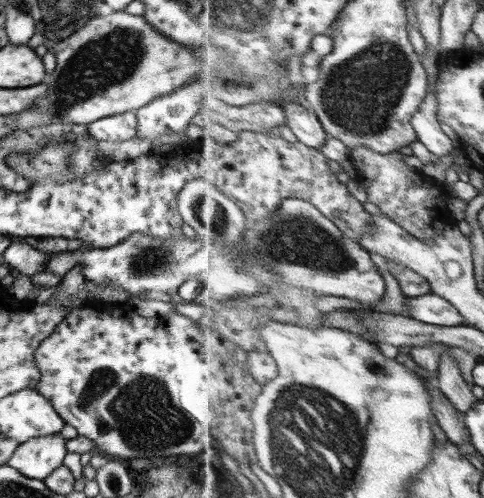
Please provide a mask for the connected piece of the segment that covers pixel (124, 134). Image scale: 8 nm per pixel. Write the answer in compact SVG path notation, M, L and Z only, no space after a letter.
M133 111L105 116L87 125L96 141L122 142L137 136L137 116Z

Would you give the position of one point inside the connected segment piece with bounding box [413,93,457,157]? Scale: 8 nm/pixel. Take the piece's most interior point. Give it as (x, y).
(426, 122)

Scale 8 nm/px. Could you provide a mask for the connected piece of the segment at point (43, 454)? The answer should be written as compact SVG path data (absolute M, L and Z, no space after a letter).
M60 433L26 440L16 447L7 465L28 478L43 481L63 465L64 456L68 454L66 441Z

